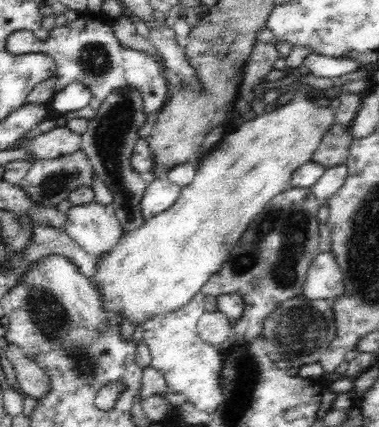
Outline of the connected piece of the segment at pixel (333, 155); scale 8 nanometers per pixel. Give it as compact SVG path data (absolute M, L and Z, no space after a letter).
M335 124L324 135L311 162L322 165L325 169L346 164L353 141L348 126Z

